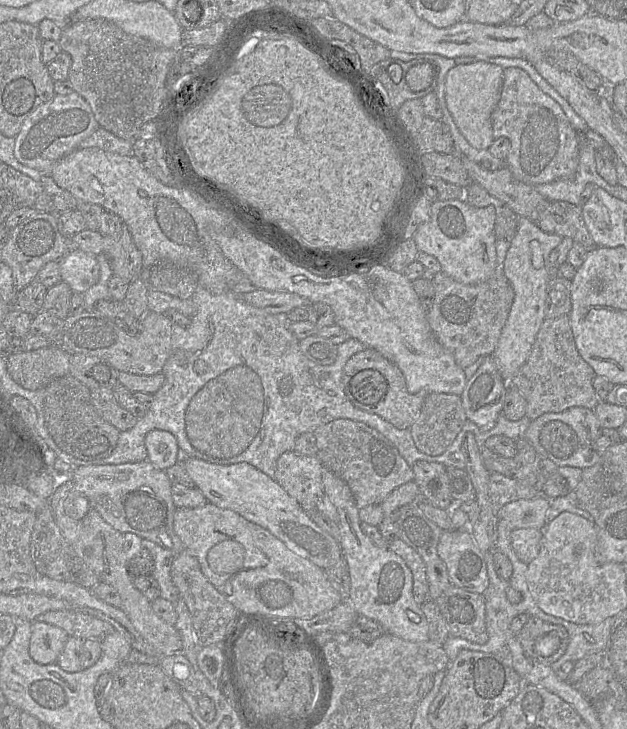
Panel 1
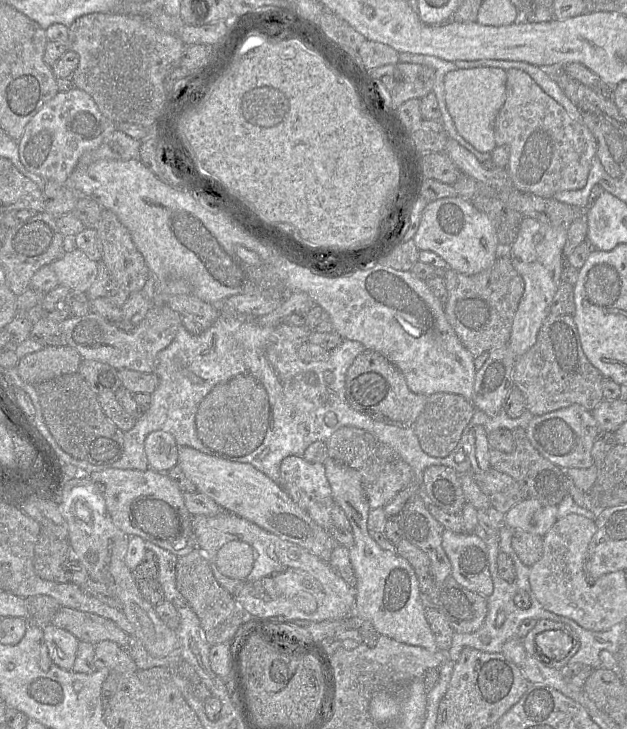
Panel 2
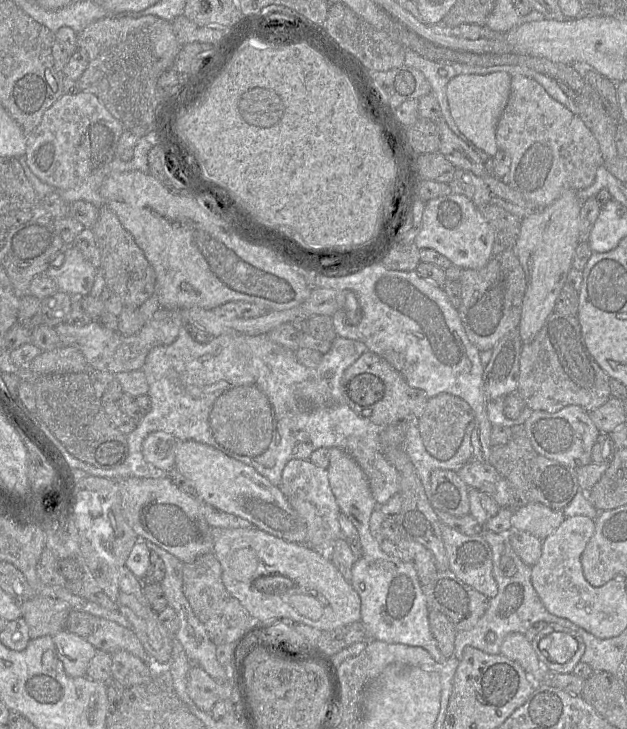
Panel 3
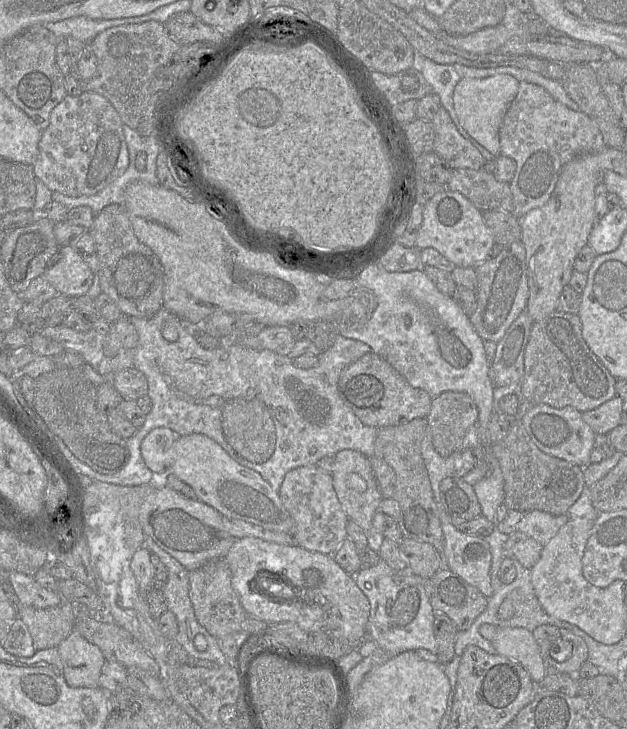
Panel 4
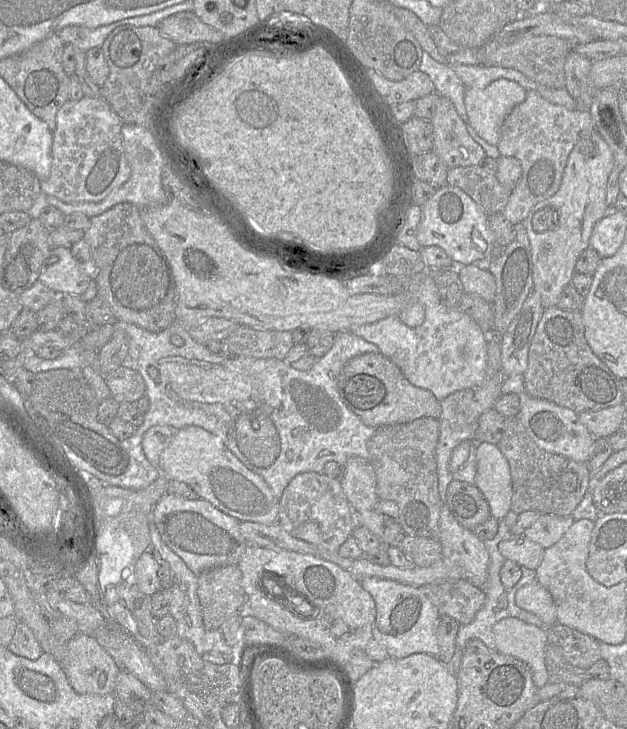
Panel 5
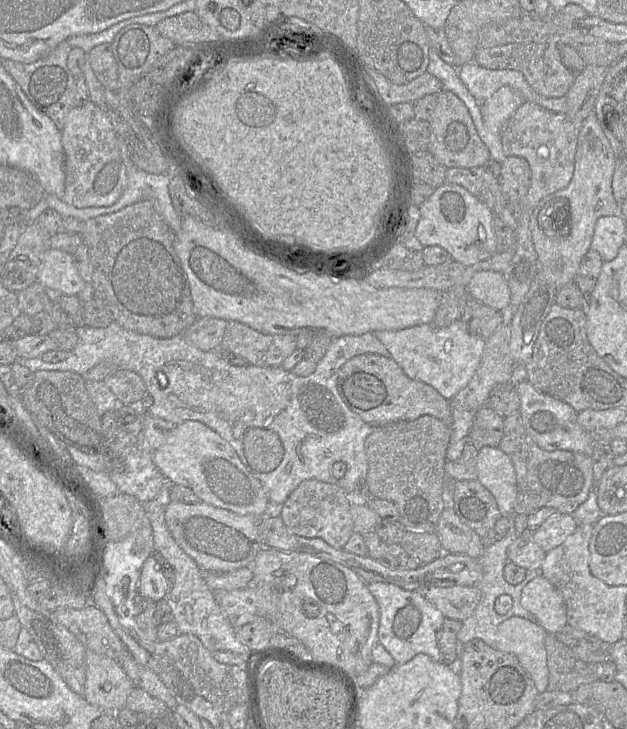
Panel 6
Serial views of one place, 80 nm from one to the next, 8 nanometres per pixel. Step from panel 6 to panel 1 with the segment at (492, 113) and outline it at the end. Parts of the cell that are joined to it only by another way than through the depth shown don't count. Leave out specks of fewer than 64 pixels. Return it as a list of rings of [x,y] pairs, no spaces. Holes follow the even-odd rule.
[[[485,61],[456,65],[446,74],[448,110],[459,131],[477,149],[489,149],[494,140],[491,115],[500,99],[503,77],[502,67]]]

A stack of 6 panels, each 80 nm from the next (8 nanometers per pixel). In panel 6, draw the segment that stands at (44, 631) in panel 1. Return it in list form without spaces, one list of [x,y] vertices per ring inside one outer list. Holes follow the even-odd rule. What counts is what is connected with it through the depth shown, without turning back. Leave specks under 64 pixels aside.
[[[86,650],[86,678],[83,697],[104,712],[125,707],[134,685],[120,663],[105,655]]]

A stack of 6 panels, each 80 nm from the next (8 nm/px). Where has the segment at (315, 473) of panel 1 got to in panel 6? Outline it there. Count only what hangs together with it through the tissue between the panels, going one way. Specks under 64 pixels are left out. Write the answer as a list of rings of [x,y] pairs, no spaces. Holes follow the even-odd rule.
[[[315,479],[303,481],[280,508],[280,518],[294,535],[304,538],[318,538],[335,549],[343,549],[355,532],[350,510],[352,498],[337,484]]]

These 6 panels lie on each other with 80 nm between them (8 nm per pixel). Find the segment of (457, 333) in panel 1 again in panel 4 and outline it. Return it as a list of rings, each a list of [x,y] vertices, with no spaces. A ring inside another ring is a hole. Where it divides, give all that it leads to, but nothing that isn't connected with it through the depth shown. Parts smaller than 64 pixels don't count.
[[[521,240],[505,246],[496,257],[489,257],[475,266],[477,275],[477,307],[469,315],[477,334],[484,341],[498,343],[511,324],[526,309],[529,297],[529,286],[526,265],[526,250]]]

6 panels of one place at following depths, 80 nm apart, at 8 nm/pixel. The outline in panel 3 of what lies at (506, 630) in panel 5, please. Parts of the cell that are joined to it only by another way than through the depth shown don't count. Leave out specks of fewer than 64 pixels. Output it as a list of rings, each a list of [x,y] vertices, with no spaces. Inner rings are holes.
[[[522,633],[508,634],[501,644],[500,654],[518,663],[529,676],[543,668],[531,642]]]

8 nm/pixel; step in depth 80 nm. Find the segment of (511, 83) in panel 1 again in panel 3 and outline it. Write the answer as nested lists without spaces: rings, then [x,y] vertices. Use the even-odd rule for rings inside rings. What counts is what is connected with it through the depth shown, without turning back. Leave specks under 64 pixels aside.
[[[511,76],[508,103],[496,127],[499,149],[511,157],[506,182],[538,208],[552,204],[564,191],[582,190],[594,182],[604,159],[599,143],[579,116],[553,99],[535,80]]]

